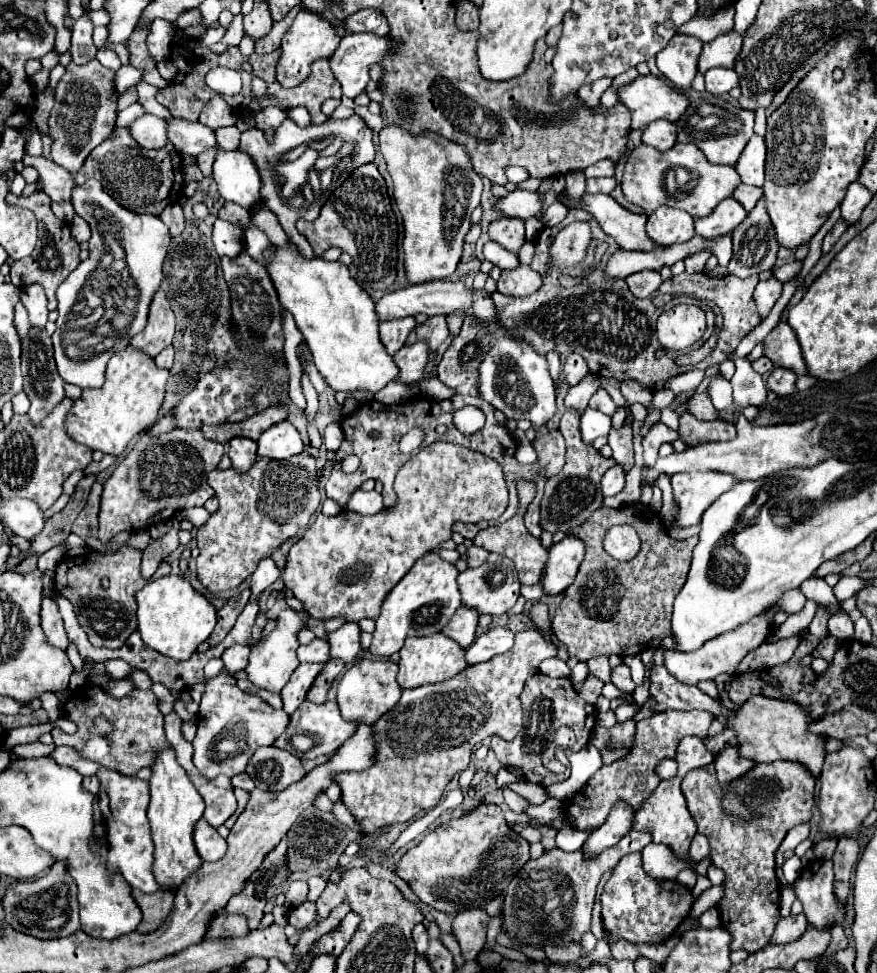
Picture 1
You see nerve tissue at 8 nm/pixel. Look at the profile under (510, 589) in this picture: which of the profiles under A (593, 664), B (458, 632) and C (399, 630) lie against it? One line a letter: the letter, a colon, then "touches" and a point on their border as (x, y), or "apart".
A: apart
B: touches (472, 607)
C: touches (459, 588)

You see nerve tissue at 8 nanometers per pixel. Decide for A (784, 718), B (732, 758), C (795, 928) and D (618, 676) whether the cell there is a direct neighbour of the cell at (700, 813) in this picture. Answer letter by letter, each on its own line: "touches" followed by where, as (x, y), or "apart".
A: touches (792, 762)
B: touches (733, 780)
C: touches (774, 929)
D: apart

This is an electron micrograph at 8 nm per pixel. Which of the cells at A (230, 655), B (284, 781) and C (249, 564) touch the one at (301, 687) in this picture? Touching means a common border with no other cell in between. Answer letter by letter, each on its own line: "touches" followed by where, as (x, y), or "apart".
A: apart
B: apart
C: apart

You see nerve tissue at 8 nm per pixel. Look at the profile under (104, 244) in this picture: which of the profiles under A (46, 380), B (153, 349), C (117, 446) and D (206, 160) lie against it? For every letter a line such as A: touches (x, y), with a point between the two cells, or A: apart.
A: touches (55, 362)
B: touches (147, 318)
C: touches (105, 369)
D: apart

